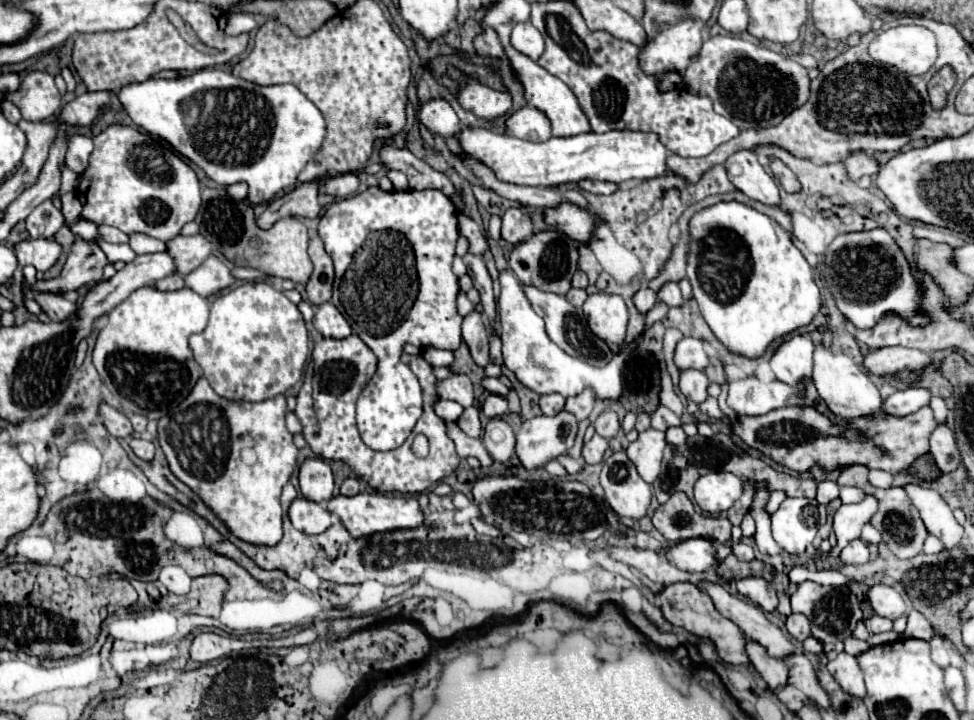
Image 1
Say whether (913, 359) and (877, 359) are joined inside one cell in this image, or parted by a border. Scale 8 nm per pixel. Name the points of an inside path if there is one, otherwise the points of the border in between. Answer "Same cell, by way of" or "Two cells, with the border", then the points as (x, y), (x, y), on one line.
Same cell, by way of (895, 362)

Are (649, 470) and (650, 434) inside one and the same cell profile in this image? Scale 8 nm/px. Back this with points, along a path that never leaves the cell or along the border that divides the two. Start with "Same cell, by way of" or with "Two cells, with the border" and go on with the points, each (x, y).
Same cell, by way of (648, 452)

